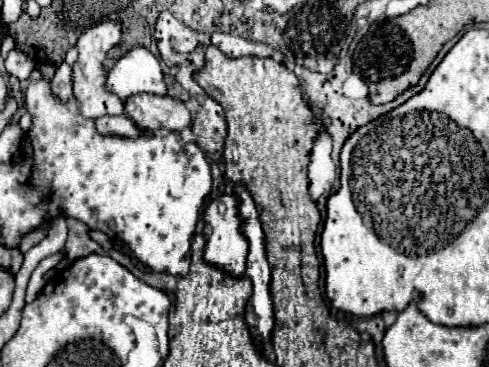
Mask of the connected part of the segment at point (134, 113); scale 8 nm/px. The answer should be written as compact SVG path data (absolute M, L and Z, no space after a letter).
M134 94L126 100L126 112L144 130L168 128L174 132L182 132L192 122L184 102L172 96Z

